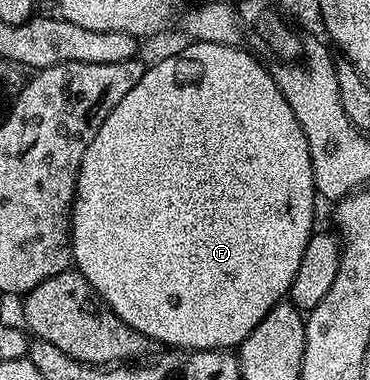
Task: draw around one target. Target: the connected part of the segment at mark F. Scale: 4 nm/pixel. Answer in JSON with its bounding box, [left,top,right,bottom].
[71,42,319,352]

